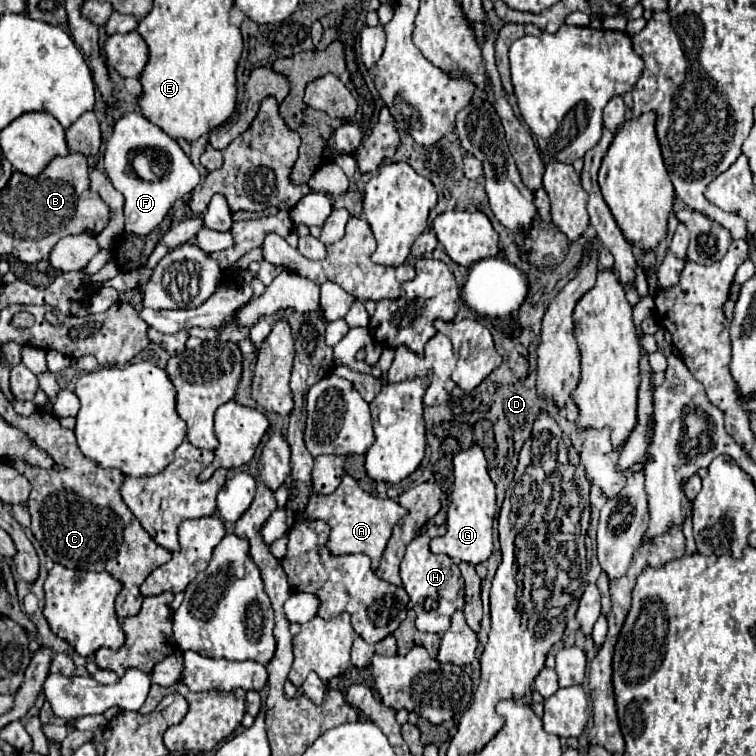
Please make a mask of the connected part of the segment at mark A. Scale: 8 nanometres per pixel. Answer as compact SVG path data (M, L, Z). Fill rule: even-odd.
M343 475L341 485L331 495L311 495L307 509L307 519L323 519L331 527L331 535L327 541L327 549L333 555L347 555L347 553L365 553L371 557L373 569L379 567L379 559L383 549L391 537L393 527L405 515L405 509L393 499L379 499L363 491L357 481L349 475Z

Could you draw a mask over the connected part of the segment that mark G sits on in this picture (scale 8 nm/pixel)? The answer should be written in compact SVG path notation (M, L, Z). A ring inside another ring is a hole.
M471 445L465 451L459 451L453 457L453 493L451 493L451 505L447 509L447 533L445 537L435 537L431 541L433 553L449 555L455 563L483 563L493 553L493 537L491 527L493 519L497 515L495 505L495 485L487 473L487 461L479 445Z

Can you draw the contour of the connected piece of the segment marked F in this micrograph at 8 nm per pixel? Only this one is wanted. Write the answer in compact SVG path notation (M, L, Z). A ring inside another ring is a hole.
M137 111L123 115L115 123L113 135L107 141L103 157L105 157L105 173L109 175L113 187L119 189L125 197L125 231L131 231L137 235L147 235L151 229L155 229L163 221L167 211L173 207L173 203L177 199L181 199L183 195L191 193L199 183L199 171L191 163L189 155L179 147L179 143L175 139L171 139L161 127L157 127L155 123L151 123ZM143 149L157 149L169 157L167 165L163 167L163 175L155 183L139 179L129 169L133 155Z

